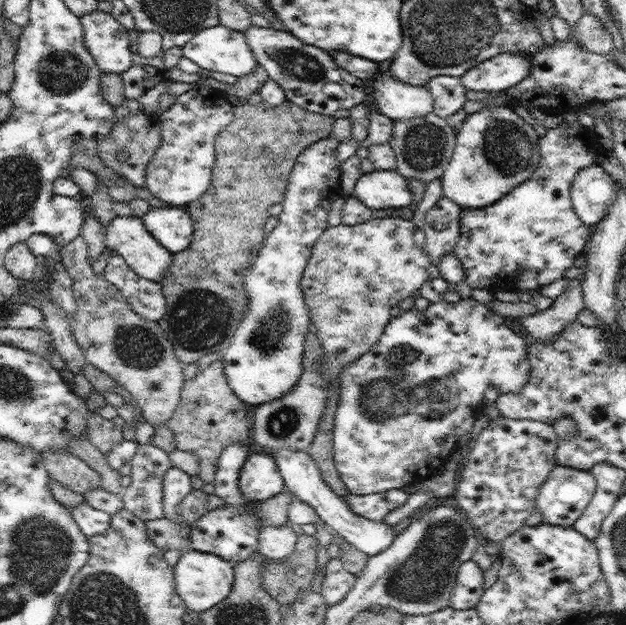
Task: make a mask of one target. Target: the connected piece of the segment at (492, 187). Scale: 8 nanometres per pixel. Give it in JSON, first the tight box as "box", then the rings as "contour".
{"box":[441,105,541,209],"contour":[[[505,105],[481,107],[479,112],[470,114],[456,133],[455,150],[441,178],[443,196],[459,204],[462,209],[479,209],[498,202],[504,194],[529,179],[541,160],[540,136],[533,125],[527,123],[514,108]]]}

